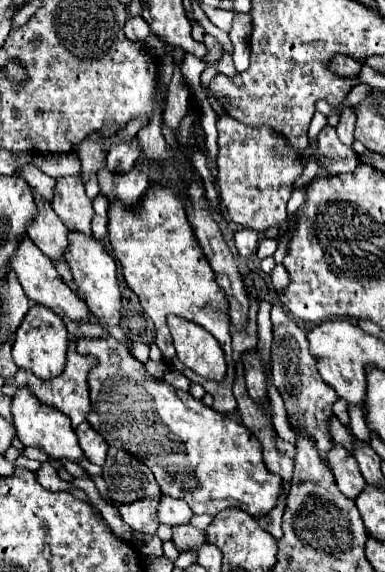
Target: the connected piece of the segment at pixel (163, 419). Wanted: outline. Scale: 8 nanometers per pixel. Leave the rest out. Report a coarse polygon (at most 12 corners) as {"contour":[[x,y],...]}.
{"contour":[[80,338],[88,422],[194,514],[274,510],[240,422]]}

